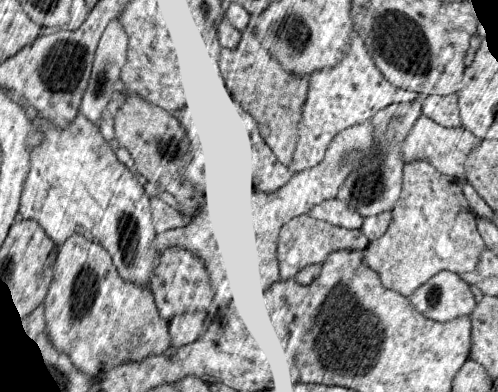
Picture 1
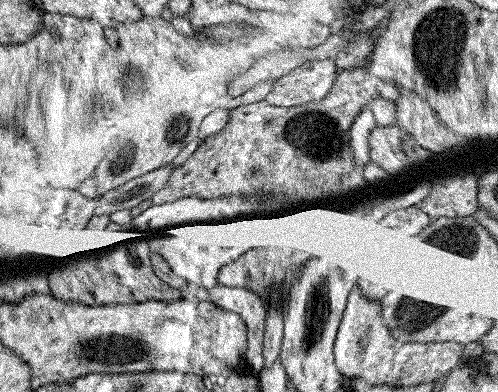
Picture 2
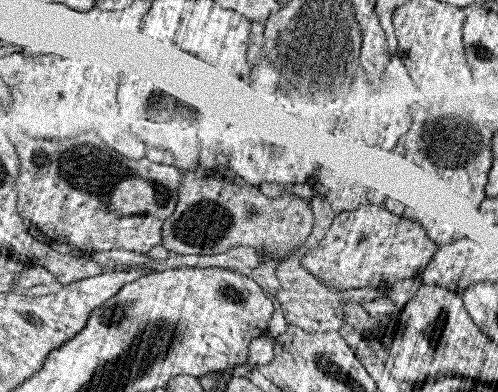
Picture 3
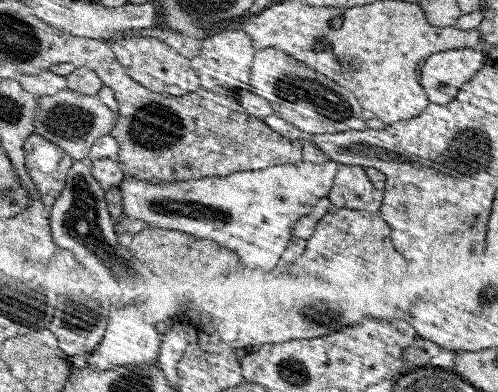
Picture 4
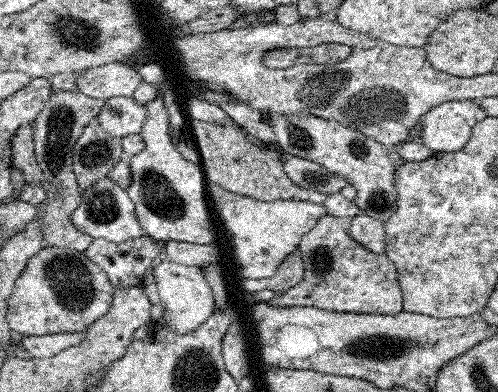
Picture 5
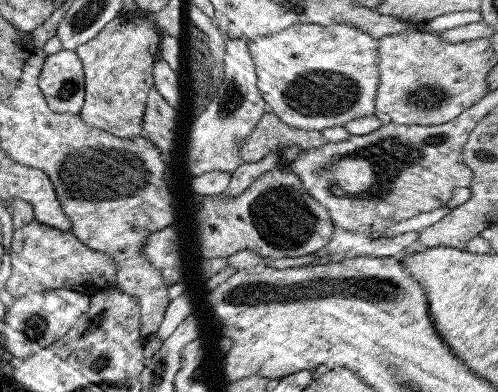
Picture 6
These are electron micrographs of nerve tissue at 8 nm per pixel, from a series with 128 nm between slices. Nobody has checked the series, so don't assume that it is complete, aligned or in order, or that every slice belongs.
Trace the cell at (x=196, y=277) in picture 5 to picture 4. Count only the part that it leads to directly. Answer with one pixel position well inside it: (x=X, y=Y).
(x=80, y=221)

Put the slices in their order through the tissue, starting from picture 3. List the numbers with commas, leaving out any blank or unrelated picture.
3, 6, 1, 4, 2, 5

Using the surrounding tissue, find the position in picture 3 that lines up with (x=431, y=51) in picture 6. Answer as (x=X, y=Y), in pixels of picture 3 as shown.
(x=79, y=67)

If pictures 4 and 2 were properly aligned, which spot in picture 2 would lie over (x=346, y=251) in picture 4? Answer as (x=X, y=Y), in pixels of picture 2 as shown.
(x=115, y=273)

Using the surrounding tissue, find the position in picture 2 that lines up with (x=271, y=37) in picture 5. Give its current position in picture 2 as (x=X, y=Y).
(x=191, y=43)

